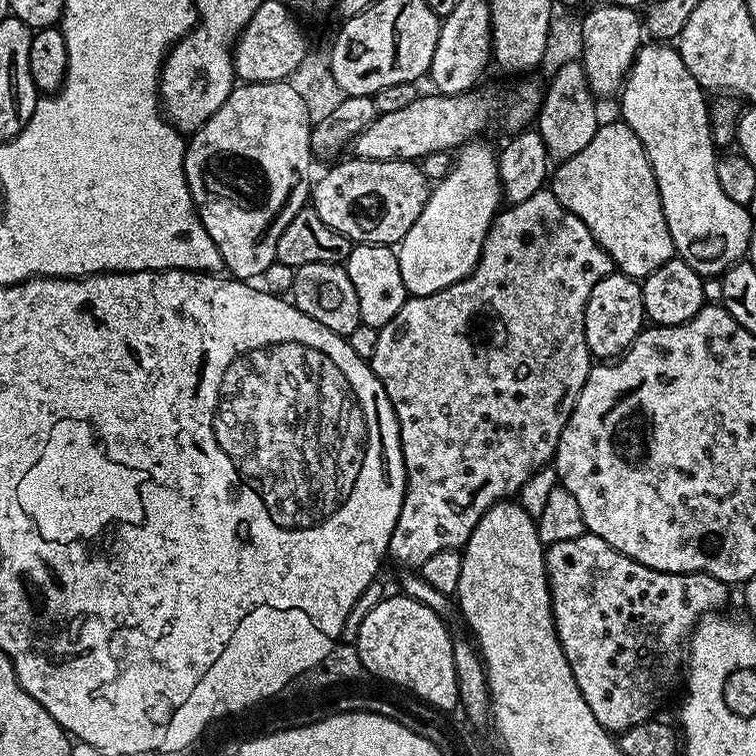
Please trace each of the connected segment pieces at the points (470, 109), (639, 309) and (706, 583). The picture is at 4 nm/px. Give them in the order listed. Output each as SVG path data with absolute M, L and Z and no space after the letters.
M480 90L463 92L460 96L417 95L410 106L392 113L379 113L362 134L352 141L351 151L361 160L410 160L419 161L421 156L435 152L447 152L477 139L480 131L491 122L500 104L492 96L483 96Z
M613 270L609 276L602 278L602 282L598 282L598 286L594 286L594 290L590 290L590 298L584 311L584 329L588 350L593 357L604 362L619 357L645 327L646 317L640 286L641 281Z
M591 534L547 545L544 565L548 571L548 592L552 595L552 617L556 623L556 633L562 650L566 654L566 662L570 662L574 682L578 682L578 690L582 690L582 698L586 698L586 706L594 710L594 718L598 718L602 727L613 734L619 734L630 726L641 724L655 713L652 711L655 710L660 695L675 682L679 672L681 675L682 665L686 660L686 645L696 624L704 616L719 613L723 609L720 607L727 602L728 592L730 592L729 585L723 584L721 580L705 572L659 572L650 566L642 566L642 562L614 550L614 546Z

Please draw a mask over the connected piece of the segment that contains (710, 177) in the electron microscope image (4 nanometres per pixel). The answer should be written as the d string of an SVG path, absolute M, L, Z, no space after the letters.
M648 42L638 50L634 62L618 93L623 123L638 134L648 155L650 166L662 198L662 210L666 214L666 226L670 226L670 238L676 247L676 256L684 260L703 277L723 277L727 268L745 259L748 246L754 237L754 218L747 207L731 201L722 190L715 170L718 146L712 140L712 122L709 101L704 101L705 89L701 88L694 74L686 70L679 51L664 42Z

